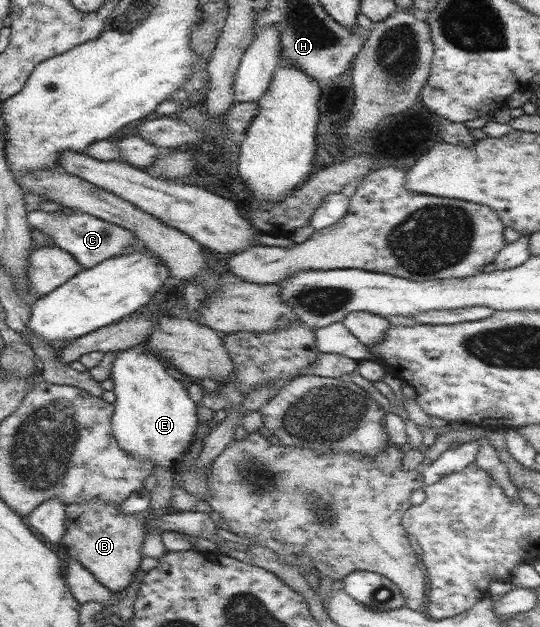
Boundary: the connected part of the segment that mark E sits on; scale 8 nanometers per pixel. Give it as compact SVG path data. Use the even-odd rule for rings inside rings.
M141 346L117 351L111 377L114 382L114 412L111 430L117 443L131 455L151 459L154 464L174 469L183 449L195 439L199 425L197 405L180 380L169 375L163 359Z

